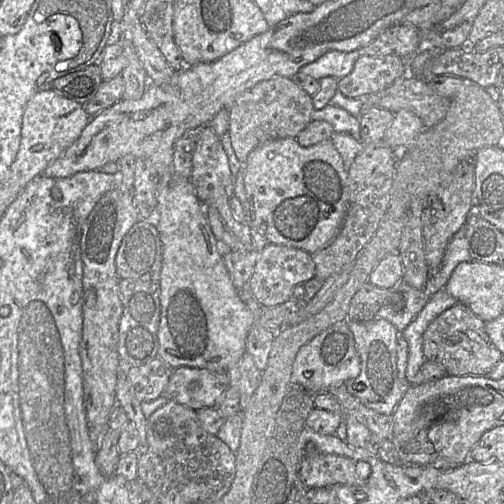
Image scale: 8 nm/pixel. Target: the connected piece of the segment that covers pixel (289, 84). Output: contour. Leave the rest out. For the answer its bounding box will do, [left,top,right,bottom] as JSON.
[229,76,313,164]

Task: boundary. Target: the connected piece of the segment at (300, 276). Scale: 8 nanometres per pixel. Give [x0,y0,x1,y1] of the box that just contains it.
[247,243,315,308]

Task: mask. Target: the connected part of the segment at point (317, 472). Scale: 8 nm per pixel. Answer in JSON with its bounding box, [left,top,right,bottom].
[299,443,371,489]

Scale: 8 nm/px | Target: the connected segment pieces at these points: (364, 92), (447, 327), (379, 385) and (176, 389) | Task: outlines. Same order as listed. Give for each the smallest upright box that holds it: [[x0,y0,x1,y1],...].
[[338,55,408,98],[423,303,503,376],[344,318,407,416],[163,366,229,411]]

